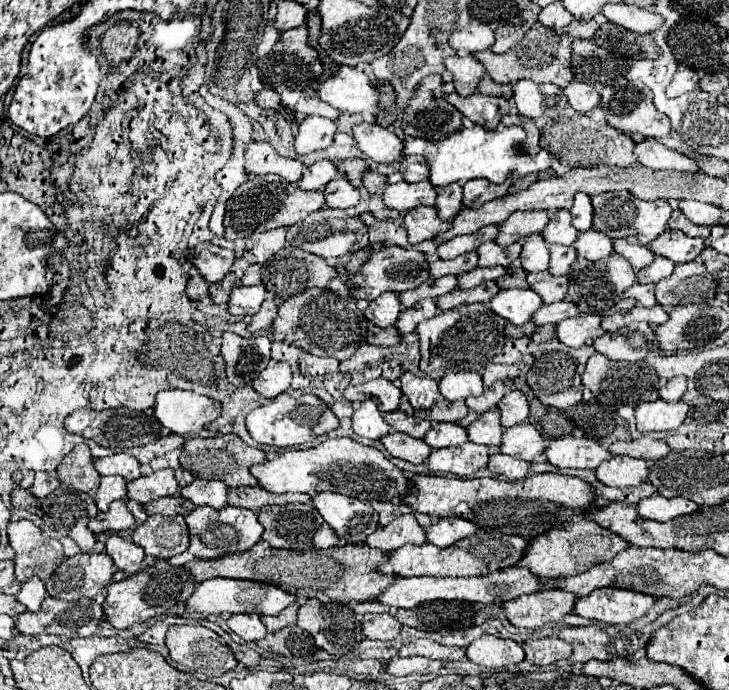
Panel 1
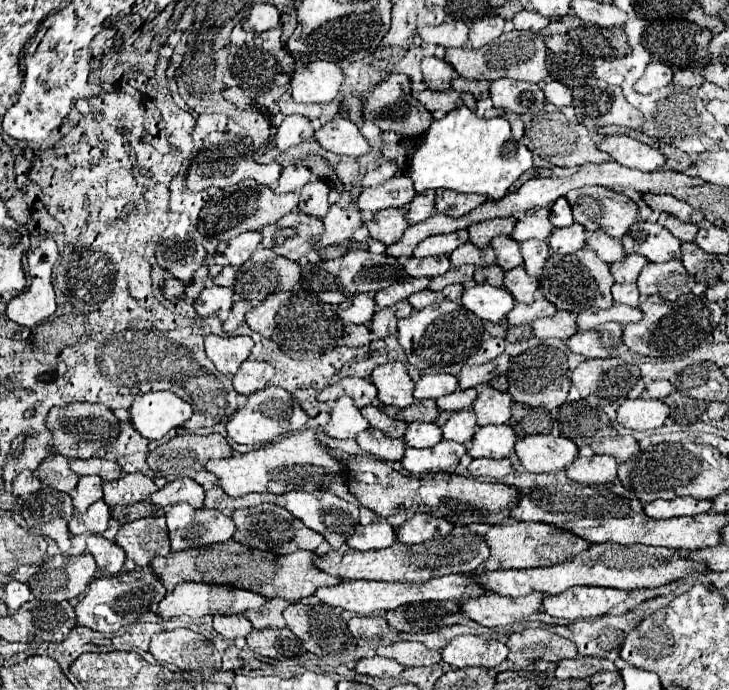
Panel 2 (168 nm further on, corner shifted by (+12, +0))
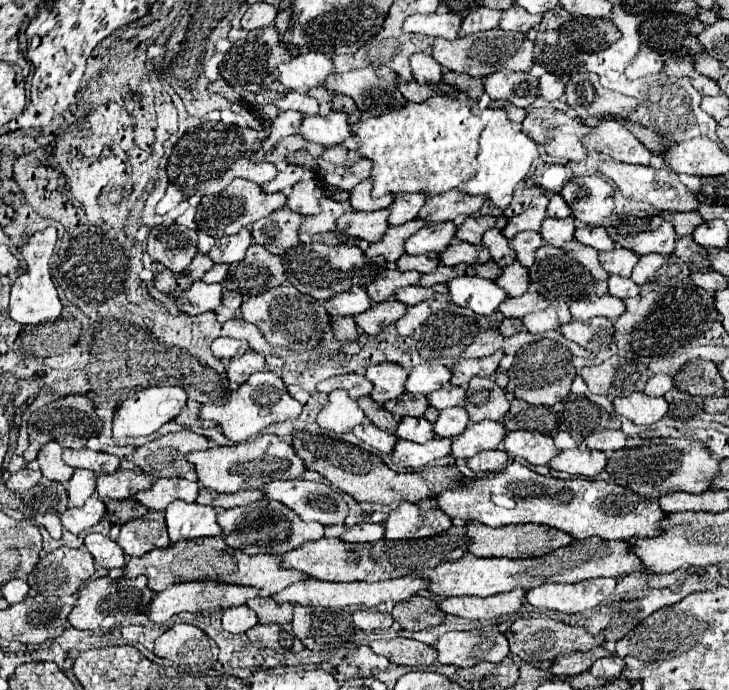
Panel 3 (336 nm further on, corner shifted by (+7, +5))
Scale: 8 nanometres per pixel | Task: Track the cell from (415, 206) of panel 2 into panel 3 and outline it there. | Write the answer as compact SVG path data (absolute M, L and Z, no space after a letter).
M399 193L395 197L395 203L391 205L391 215L389 223L391 225L401 225L417 217L421 207L427 201L427 193Z

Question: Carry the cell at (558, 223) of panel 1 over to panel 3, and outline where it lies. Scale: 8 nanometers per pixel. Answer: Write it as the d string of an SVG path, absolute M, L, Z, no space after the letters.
M547 195L535 197L531 201L531 205L521 215L509 219L507 227L503 229L503 235L507 239L513 239L521 231L539 231L543 219L547 217L547 203L549 203L549 197Z

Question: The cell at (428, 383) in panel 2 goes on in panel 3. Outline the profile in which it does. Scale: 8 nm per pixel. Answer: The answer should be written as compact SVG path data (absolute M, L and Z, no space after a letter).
M419 365L411 369L405 389L409 393L423 393L429 395L441 387L445 387L451 379L451 371L443 365Z

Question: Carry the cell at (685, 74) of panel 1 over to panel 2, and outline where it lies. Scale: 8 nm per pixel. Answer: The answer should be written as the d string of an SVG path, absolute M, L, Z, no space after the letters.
M650 62L646 66L644 76L638 82L638 90L644 92L644 94L648 94L652 90L668 86L670 82L672 82L672 70L666 64L662 64L662 62Z

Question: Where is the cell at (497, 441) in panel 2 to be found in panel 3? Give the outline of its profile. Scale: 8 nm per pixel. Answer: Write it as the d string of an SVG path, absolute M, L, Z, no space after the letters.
M479 421L471 423L465 433L453 439L453 457L469 459L485 449L503 449L503 439L507 429L499 421Z

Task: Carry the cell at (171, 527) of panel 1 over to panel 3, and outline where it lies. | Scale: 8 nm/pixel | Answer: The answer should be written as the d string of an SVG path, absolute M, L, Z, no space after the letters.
M149 511L141 519L131 519L121 527L115 541L129 557L143 557L155 547L169 547L165 515L161 511Z

